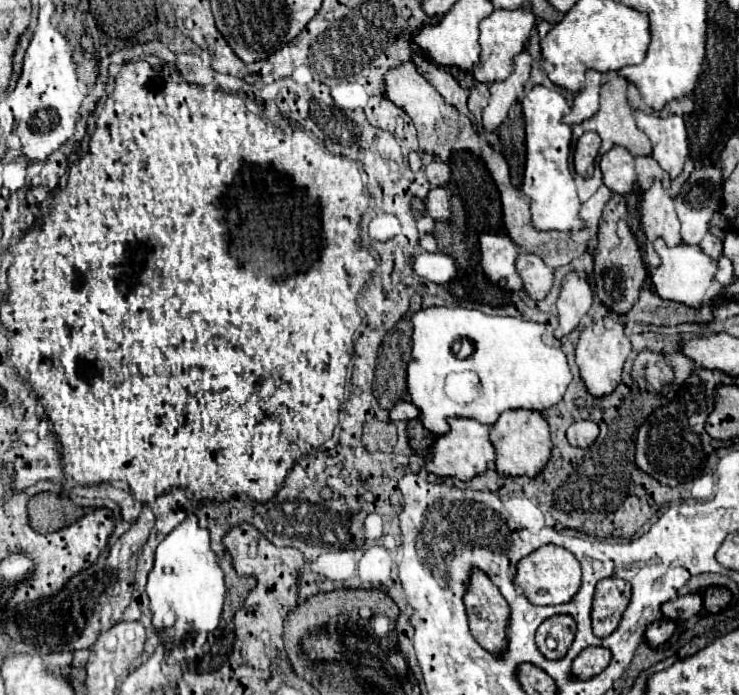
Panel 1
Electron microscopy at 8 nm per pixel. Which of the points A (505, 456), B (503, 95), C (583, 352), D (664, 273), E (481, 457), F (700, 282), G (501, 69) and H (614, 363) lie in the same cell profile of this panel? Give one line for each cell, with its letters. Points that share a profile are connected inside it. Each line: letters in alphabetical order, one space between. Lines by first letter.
A
B
C H
D F
E
G

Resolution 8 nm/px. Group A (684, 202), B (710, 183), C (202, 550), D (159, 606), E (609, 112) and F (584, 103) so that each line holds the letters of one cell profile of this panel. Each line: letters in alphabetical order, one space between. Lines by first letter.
A B
C D
E
F

